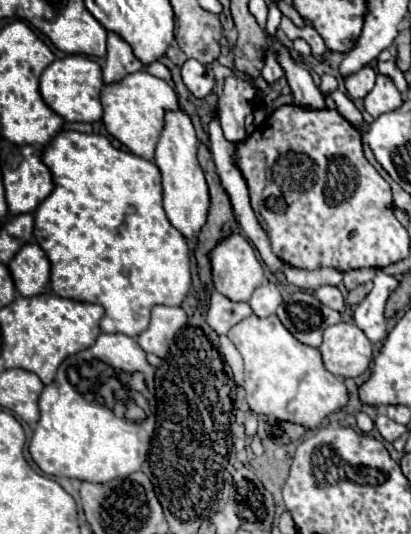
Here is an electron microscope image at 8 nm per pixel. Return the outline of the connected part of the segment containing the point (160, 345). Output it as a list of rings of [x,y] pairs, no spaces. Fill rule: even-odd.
[[[155,305],[151,309],[151,321],[149,327],[139,333],[137,343],[143,351],[155,353],[157,357],[165,357],[169,343],[177,335],[177,331],[185,325],[187,315],[181,307],[169,307],[169,305]]]

